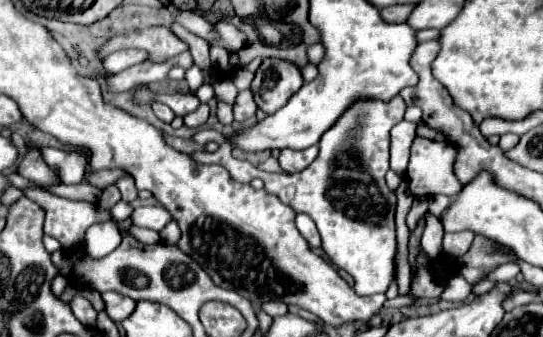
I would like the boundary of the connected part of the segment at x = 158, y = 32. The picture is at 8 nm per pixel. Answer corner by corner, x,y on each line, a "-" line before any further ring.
151,27
145,31
135,31
129,35
117,35
113,37
107,45
101,47
99,57
107,57
113,51
119,49
129,49
129,47
137,47
137,49
145,49
151,55
151,61
167,61
183,51
187,51
187,43
181,41
179,37
175,37
169,29
165,27

